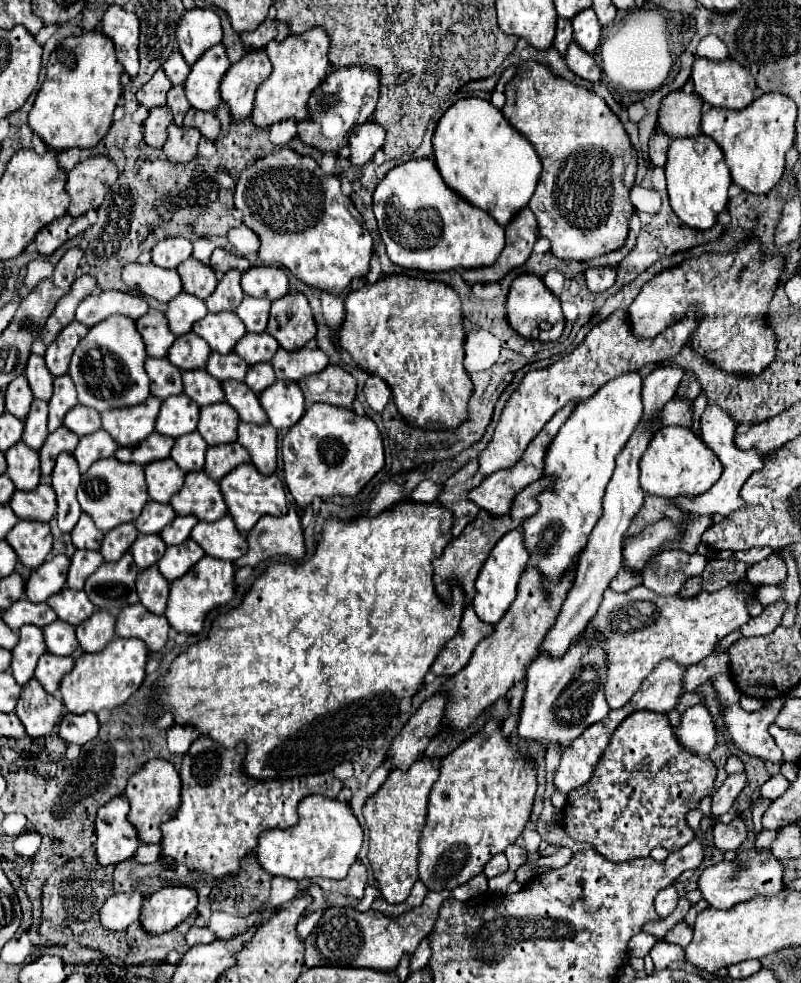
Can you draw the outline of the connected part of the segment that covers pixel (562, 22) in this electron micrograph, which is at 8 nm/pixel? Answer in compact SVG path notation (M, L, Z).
M559 19L557 21L557 35L555 35L555 41L553 41L553 47L565 55L569 43L573 41L573 27L571 27L571 21L567 19Z

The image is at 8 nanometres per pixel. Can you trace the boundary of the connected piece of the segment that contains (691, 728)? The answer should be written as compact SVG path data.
M701 703L689 707L681 715L675 735L681 747L701 757L707 757L717 743L717 731L713 725L713 717Z

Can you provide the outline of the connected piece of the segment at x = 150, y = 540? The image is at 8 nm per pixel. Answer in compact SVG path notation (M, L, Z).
M139 535L131 547L131 553L135 557L137 567L147 569L163 557L165 549L167 549L167 545L163 543L163 539L159 535Z

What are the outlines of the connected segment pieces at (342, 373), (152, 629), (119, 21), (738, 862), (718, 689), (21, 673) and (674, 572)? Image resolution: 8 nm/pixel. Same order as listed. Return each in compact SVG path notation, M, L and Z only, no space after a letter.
M329 365L317 377L323 383L327 383L327 389L323 393L311 393L307 387L307 379L299 381L299 387L303 389L303 395L307 399L307 407L317 401L323 401L323 403L351 409L351 403L355 401L355 393L357 393L357 381L351 373L347 373L345 369L341 369L337 365Z
M133 603L129 607L123 607L117 615L115 633L119 637L141 639L149 647L149 651L161 651L167 643L169 623L163 615L155 615L141 603Z
M111 5L103 15L101 33L109 37L115 45L119 63L123 65L129 77L135 77L139 71L137 45L139 45L139 19L135 13L125 11L119 5Z
M757 849L739 851L737 859L733 863L721 861L713 867L707 867L697 881L697 889L703 893L703 899L709 903L709 907L731 909L733 905L737 905L741 901L753 899L753 895L775 895L783 887L783 883L781 883L783 871L785 869L783 869L781 861L773 859L771 851L765 851L765 853L759 853Z
M730 674L715 675L715 677L711 679L711 685L713 685L713 691L715 691L715 695L717 695L717 703L720 704L723 721L725 721L725 727L727 727L727 733L729 733L733 745L735 745L739 751L743 751L745 755L759 757L759 759L773 761L773 763L781 763L781 759L783 759L781 749L777 747L775 739L769 735L767 727L769 727L769 723L775 721L779 709L783 707L783 699L771 699L771 701L765 703L765 707L763 707L761 711L747 712L740 706L741 693L737 690Z
M33 625L21 627L19 643L11 651L11 655L13 655L13 659L11 659L11 675L15 677L15 681L19 685L25 685L33 677L37 661L45 651L47 651L47 647L45 647L41 629L33 627Z
M663 551L645 567L645 587L657 595L675 595L689 577L701 575L705 557L683 551Z

